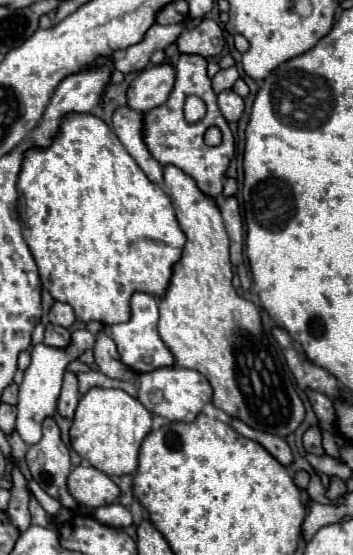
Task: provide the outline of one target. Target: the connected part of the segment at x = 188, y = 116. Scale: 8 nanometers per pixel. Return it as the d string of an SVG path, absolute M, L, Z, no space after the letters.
M188 97L186 99L186 105L184 105L184 119L194 125L198 123L202 117L206 115L206 105L200 97Z

